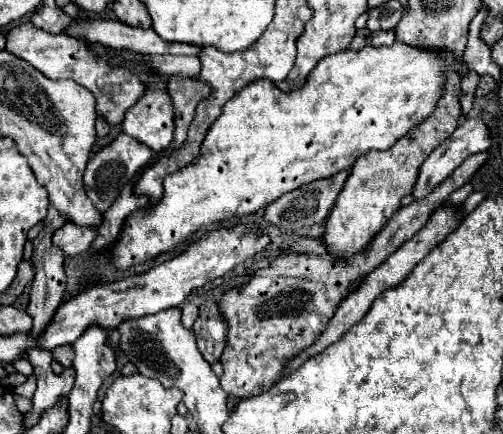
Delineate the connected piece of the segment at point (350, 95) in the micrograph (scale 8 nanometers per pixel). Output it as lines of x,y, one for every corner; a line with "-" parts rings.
394,41
392,47
364,47
360,51
346,49
320,59
308,75
306,85
292,93
280,91
266,79
244,87
244,91
236,93
224,105
222,115
210,127
196,163
164,179
164,195
152,209
134,211
134,215
128,217
120,241
110,249
112,263
118,269
142,265
180,245
190,233
204,225
252,215
288,191
330,177
342,169
350,169
354,161
370,149
392,147
404,133
430,117
442,97
446,71
450,69
458,75
470,71
466,63
456,65
456,55
452,51
428,51

